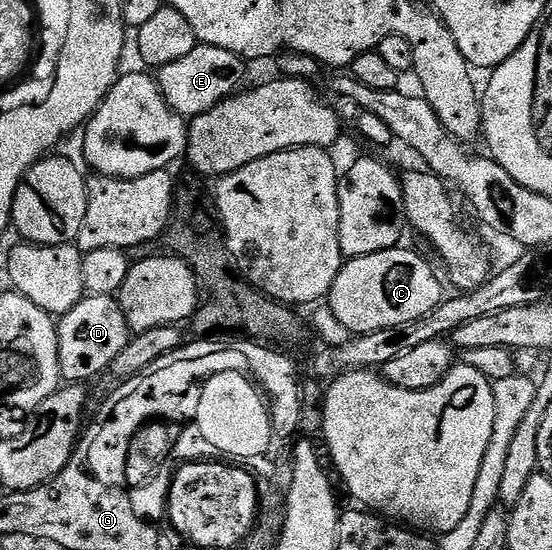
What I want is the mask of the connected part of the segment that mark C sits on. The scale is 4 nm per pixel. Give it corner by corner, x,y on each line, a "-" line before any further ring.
400,245
393,249
385,249
381,253
369,253
365,257
348,259
344,262
342,269
337,273
337,281
333,281
333,285
331,286
331,294
329,296
329,304
331,303
331,307
329,307
329,314
337,317
337,321
341,321
341,325
345,325
345,329
349,329
352,336
372,335
381,329
393,329
393,325
405,325
408,321
417,321
417,317
425,317
430,311
437,309
437,305
442,303
445,298
445,292
443,292
444,284
441,282
441,279
440,283
438,277
435,276
434,269
417,252
410,251
406,245

